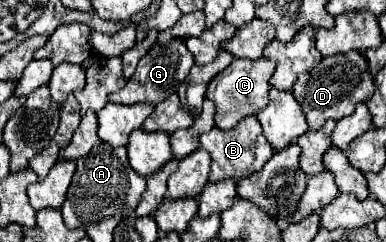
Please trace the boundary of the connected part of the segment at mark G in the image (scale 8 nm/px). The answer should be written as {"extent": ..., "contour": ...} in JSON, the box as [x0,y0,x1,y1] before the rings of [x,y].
{"extent":[110,38,194,104],"contour":[[[172,38],[168,44],[160,46],[154,44],[152,50],[140,58],[134,76],[126,82],[126,86],[118,92],[110,94],[110,102],[114,104],[138,104],[138,102],[148,102],[148,104],[158,104],[164,98],[168,98],[170,94],[174,94],[178,90],[178,86],[182,84],[182,80],[188,76],[190,68],[194,66],[194,58],[192,54],[188,54],[188,48],[184,46],[184,40],[180,38]]]}

